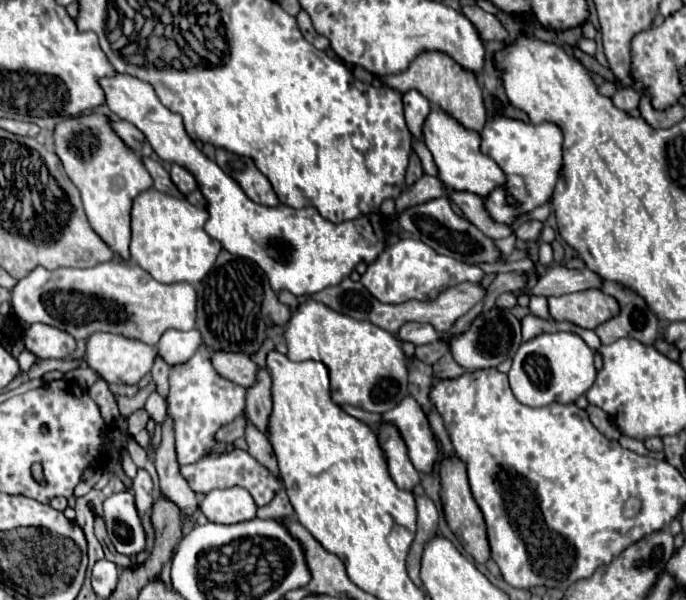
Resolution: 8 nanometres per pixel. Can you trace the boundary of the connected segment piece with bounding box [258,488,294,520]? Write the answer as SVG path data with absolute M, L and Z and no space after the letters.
M280 488L274 496L274 500L262 508L258 508L258 516L260 518L276 518L276 520L284 520L290 518L294 514L294 508L286 496L286 490Z

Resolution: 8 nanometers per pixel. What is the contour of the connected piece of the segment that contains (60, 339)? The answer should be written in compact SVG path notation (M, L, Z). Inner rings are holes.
M32 324L26 332L26 348L38 358L68 358L76 350L76 340L54 326Z

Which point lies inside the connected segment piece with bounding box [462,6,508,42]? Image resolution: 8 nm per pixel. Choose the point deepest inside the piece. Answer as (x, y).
(488, 26)

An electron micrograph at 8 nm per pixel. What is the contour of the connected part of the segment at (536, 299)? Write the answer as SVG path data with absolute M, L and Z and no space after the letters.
M530 296L530 312L540 316L540 318L550 318L548 314L548 302L544 296Z

